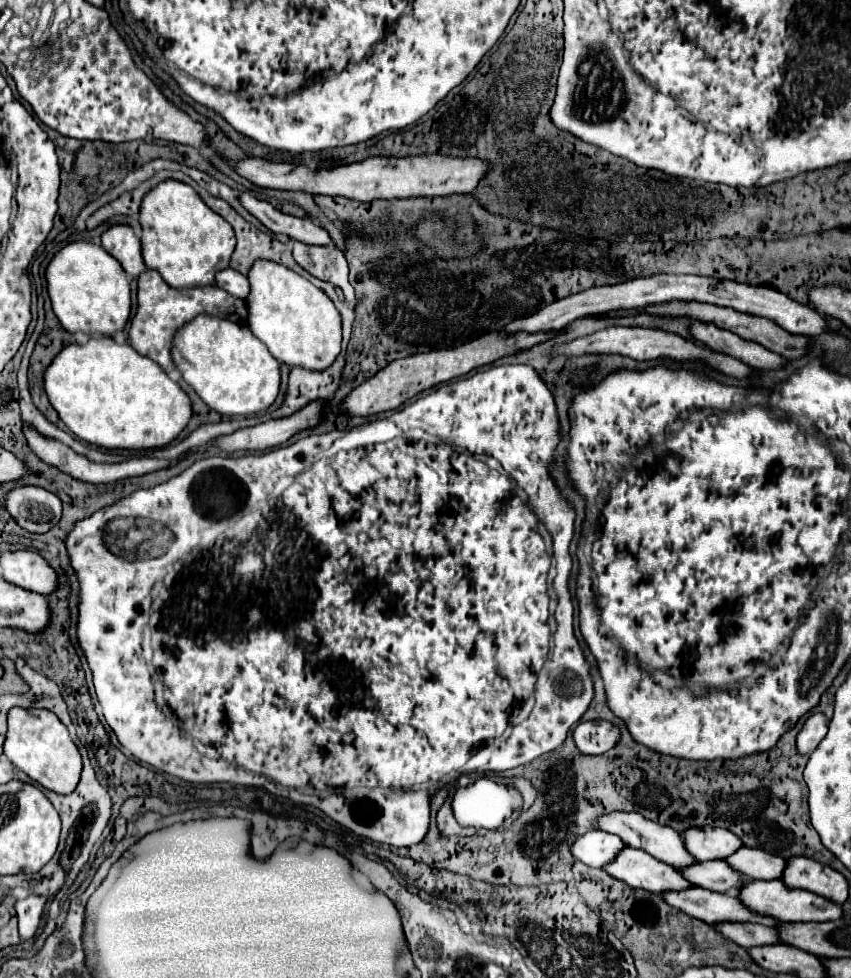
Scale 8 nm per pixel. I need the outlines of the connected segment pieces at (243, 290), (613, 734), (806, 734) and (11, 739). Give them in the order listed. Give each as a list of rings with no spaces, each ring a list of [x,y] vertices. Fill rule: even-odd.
[[[223,269],[217,273],[217,287],[225,289],[227,293],[231,293],[233,297],[241,297],[245,299],[249,295],[249,281],[245,275],[237,273],[235,269]]]
[[[583,721],[573,729],[573,741],[585,755],[601,755],[619,739],[619,729],[609,721]]]
[[[821,713],[813,715],[807,719],[807,723],[803,725],[801,733],[797,735],[797,753],[799,755],[809,755],[817,749],[817,745],[823,741],[827,733],[827,721]]]
[[[13,707],[7,717],[7,737],[5,737],[5,757],[23,773],[27,773],[33,781],[41,783],[45,789],[55,793],[71,793],[77,787],[79,775],[81,775],[81,755],[77,745],[71,741],[67,727],[57,719],[55,713],[47,709],[23,709]]]

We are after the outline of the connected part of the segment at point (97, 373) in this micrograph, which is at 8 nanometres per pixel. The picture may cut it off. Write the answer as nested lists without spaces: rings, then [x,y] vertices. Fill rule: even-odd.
[[[91,337],[85,345],[71,343],[51,361],[43,375],[43,387],[59,419],[79,439],[105,449],[157,449],[173,441],[191,419],[191,401],[187,393],[167,377],[167,373],[149,357],[141,357],[129,343],[117,343],[111,337]]]

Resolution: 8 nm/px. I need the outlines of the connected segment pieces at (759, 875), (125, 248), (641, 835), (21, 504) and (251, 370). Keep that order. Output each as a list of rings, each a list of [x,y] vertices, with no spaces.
[[[739,847],[725,861],[745,879],[763,879],[763,881],[779,879],[781,869],[785,867],[785,859],[765,853],[761,849],[749,849],[749,847]]]
[[[113,225],[101,235],[101,245],[113,255],[129,275],[139,275],[145,269],[141,245],[131,225]]]
[[[613,811],[609,815],[601,815],[597,819],[597,829],[605,831],[605,833],[613,833],[617,837],[621,837],[621,841],[627,845],[627,847],[633,847],[633,849],[641,849],[641,851],[647,851],[649,855],[653,855],[655,859],[667,863],[667,865],[673,865],[673,867],[685,867],[685,865],[691,865],[695,863],[693,857],[689,857],[689,853],[685,851],[685,845],[681,841],[681,833],[671,829],[671,827],[665,827],[665,825],[659,825],[655,821],[649,821],[647,817],[643,817],[641,813],[623,813],[623,811]]]
[[[31,485],[9,491],[7,509],[13,519],[31,533],[47,533],[59,523],[63,513],[63,505],[57,495]]]
[[[199,315],[177,329],[171,359],[195,393],[219,413],[247,417],[269,409],[277,399],[279,363],[243,323]]]

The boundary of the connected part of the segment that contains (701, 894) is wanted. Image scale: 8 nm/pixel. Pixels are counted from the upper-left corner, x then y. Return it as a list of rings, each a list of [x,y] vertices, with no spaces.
[[[689,887],[681,891],[663,891],[663,901],[667,905],[687,913],[689,917],[701,919],[705,923],[717,923],[717,921],[757,921],[767,927],[777,925],[779,921],[773,921],[769,917],[753,917],[749,909],[737,901],[731,893],[713,893],[701,887]]]

